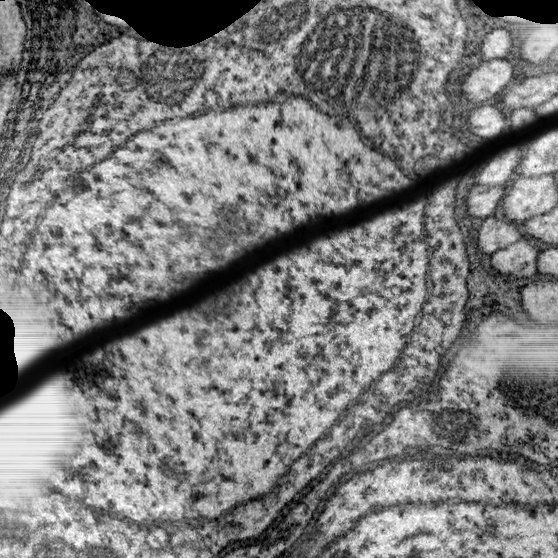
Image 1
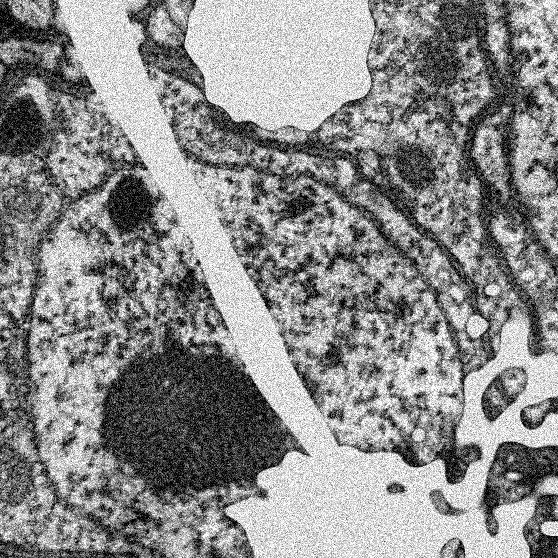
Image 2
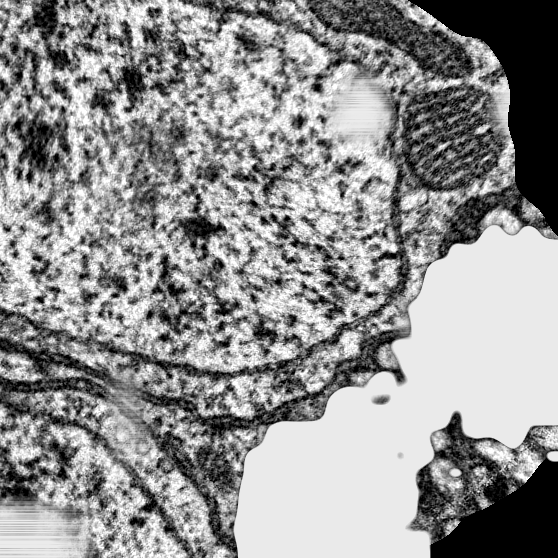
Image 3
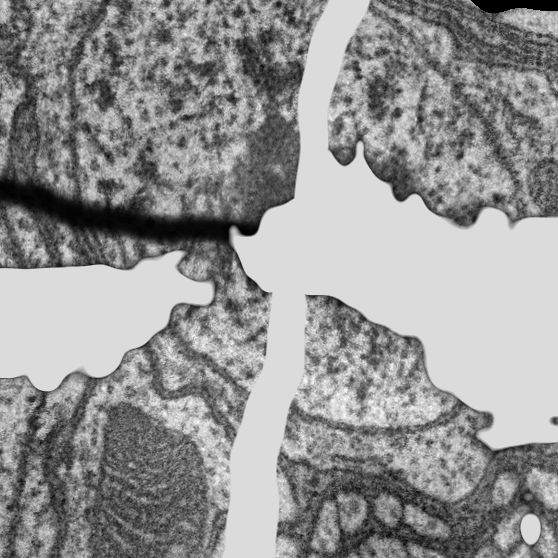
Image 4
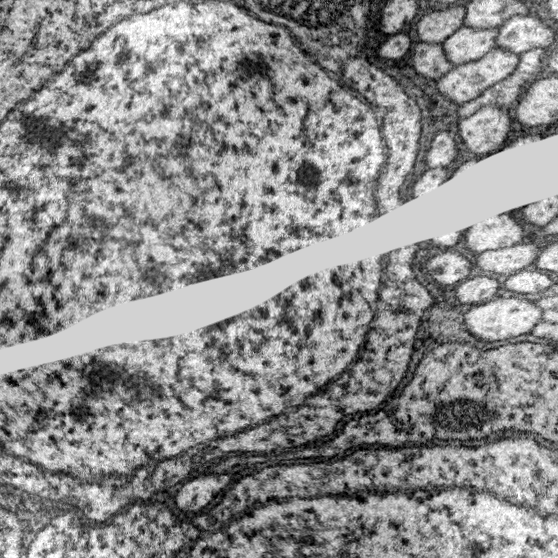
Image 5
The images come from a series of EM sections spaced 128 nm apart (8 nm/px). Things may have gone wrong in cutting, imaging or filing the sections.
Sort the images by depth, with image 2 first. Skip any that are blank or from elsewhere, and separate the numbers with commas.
2, 4, 1, 3, 5

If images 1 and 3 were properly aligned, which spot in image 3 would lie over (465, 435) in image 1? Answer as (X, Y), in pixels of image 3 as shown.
(197, 464)

